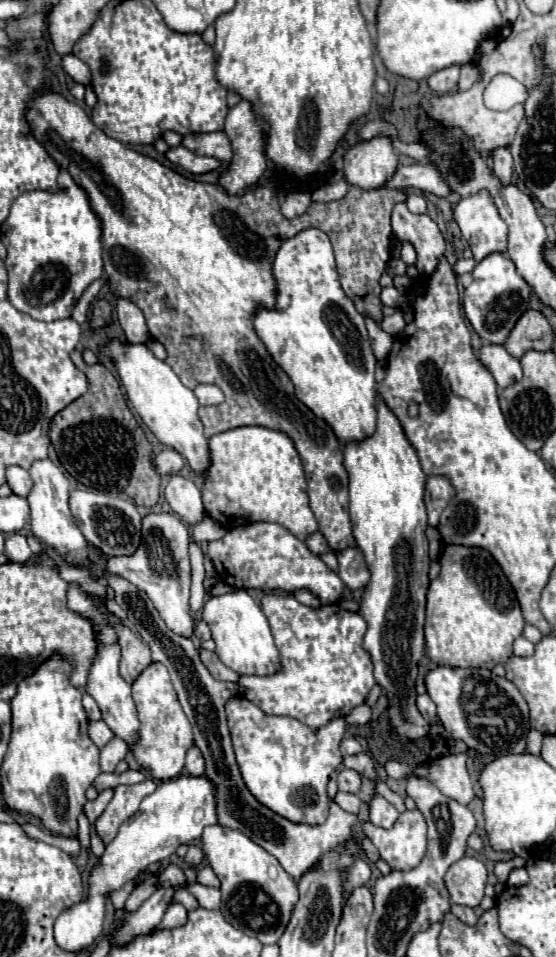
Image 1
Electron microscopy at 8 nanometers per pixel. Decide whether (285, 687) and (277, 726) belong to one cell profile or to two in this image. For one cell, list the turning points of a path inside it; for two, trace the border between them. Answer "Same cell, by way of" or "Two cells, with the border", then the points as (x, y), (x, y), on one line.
Two cells, with the border (240, 693), (268, 715), (293, 717), (315, 730), (323, 727), (332, 719), (337, 719), (338, 717), (345, 718)

